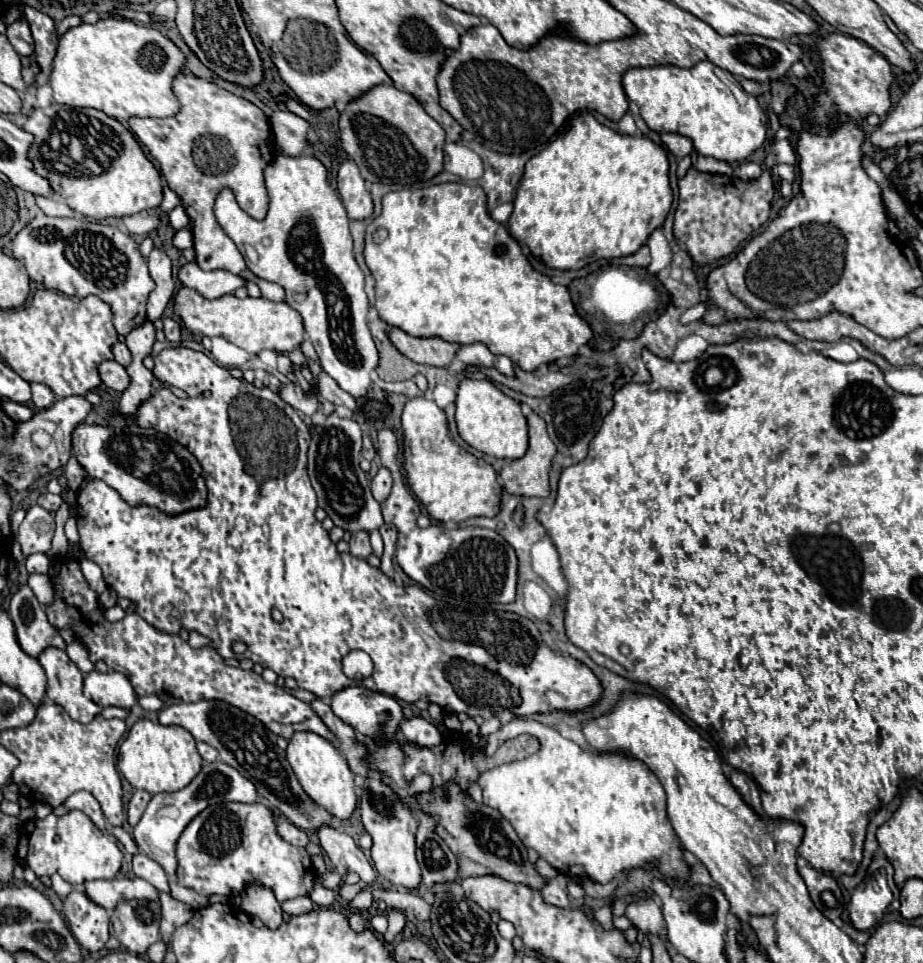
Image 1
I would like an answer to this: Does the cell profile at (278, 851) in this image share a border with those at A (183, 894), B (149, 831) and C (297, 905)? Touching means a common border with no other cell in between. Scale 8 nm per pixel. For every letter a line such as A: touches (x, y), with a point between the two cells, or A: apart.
A: touches (190, 888)
B: touches (195, 816)
C: touches (294, 898)

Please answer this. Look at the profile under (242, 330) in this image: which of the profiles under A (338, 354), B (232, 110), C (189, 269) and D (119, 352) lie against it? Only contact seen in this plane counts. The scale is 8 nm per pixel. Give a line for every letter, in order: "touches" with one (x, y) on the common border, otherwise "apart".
A: touches (298, 314)
B: touches (271, 300)
C: touches (206, 296)
D: apart

